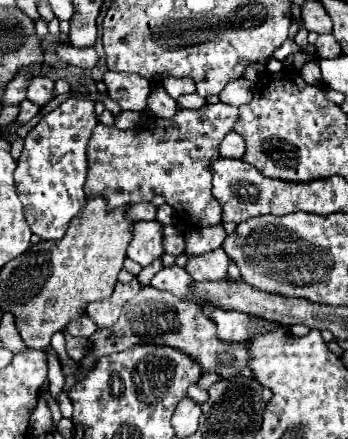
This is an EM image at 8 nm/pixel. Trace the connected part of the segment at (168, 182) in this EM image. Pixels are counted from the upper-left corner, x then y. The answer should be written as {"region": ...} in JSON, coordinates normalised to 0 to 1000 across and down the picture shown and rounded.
{"region":[[[626,232],[586,237],[569,251],[511,251],[494,269],[454,269],[448,292],[420,292],[425,282],[408,282],[374,296],[345,296],[333,287],[299,287],[293,278],[282,278],[247,342],[253,405],[241,419],[241,437],[253,451],[293,446],[310,478],[385,460],[431,460],[437,446],[460,442],[517,497],[546,497],[546,515],[621,515],[638,506],[638,474],[632,460],[609,446],[603,374],[632,360],[626,333],[638,314],[667,296],[672,273],[684,273],[684,246]]]}

